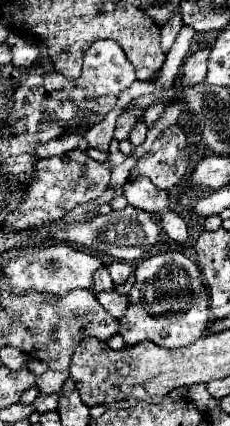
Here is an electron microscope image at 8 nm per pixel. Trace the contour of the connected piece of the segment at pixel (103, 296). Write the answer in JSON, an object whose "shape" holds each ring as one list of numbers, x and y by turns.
{"shape":[[110,291,110,293,96,293,96,299,98,303,112,315,112,317,122,317,126,307,128,307,128,297,126,295,120,295,116,291]]}

